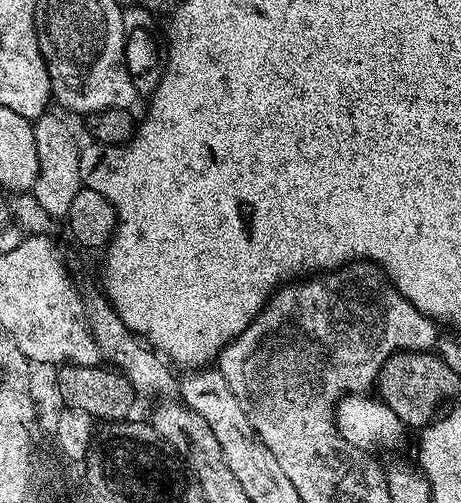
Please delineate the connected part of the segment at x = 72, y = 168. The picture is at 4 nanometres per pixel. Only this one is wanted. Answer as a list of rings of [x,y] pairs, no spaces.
[[[45,112],[35,119],[32,130],[32,146],[36,149],[36,183],[30,186],[30,193],[42,204],[42,208],[54,220],[64,220],[82,187],[80,180],[80,151],[72,130],[53,112]]]

